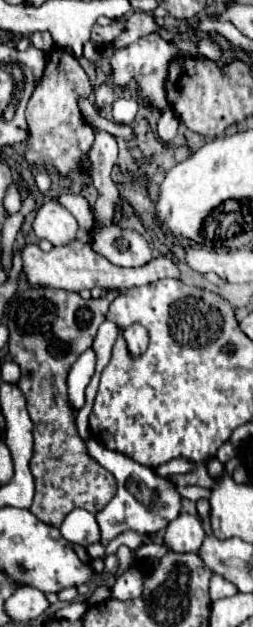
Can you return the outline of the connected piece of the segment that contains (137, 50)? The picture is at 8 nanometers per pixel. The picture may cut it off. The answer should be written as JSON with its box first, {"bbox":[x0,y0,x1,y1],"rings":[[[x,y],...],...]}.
{"bbox":[111,33,193,113],"rings":[[[157,33],[139,39],[137,43],[131,43],[127,47],[119,47],[113,49],[111,53],[111,79],[115,87],[125,87],[131,79],[137,81],[141,97],[143,97],[143,107],[153,109],[157,113],[163,113],[167,109],[171,109],[171,103],[167,101],[167,93],[165,93],[165,79],[167,79],[167,71],[169,71],[169,63],[177,57],[193,57],[191,53],[179,49],[177,45],[165,41],[163,37],[159,37]]]}

